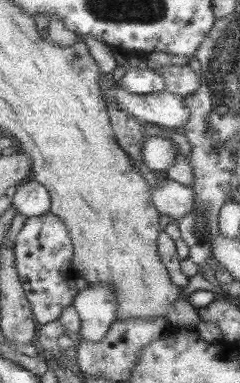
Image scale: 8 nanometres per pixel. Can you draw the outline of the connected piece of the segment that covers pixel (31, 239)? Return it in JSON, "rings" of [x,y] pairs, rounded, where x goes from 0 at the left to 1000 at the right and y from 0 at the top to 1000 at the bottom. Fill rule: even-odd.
{"rings":[[[221,554],[121,569],[67,621],[71,705],[125,781],[154,838],[196,849],[238,838],[279,802],[308,796],[342,760],[321,749],[317,645],[288,590]]]}

